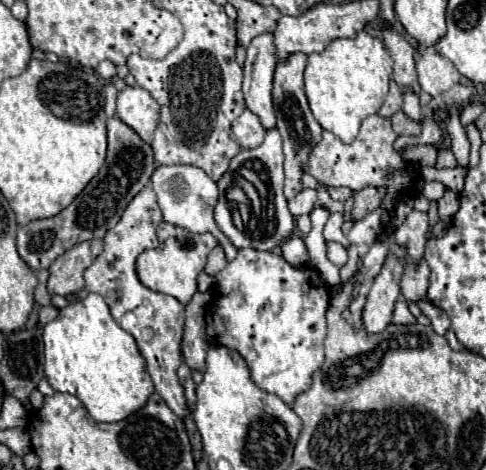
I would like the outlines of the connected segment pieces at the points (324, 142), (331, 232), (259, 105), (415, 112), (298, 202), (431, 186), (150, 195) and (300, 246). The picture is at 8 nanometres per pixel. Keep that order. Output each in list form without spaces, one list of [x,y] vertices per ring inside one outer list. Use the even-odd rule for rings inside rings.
[[[370,115],[368,119],[364,119],[356,141],[350,145],[342,143],[330,131],[322,131],[320,143],[312,147],[312,155],[308,157],[308,171],[318,183],[328,187],[348,187],[352,191],[360,191],[364,187],[384,187],[386,191],[380,207],[392,211],[402,197],[414,199],[418,195],[416,191],[412,191],[416,185],[416,177],[410,177],[408,163],[404,161],[402,151],[394,149],[396,137],[398,135],[392,131],[390,119],[380,115]]]
[[[339,212],[331,214],[329,221],[324,226],[323,236],[326,241],[336,241],[336,243],[344,245],[344,249],[348,249],[350,247],[350,241],[342,233],[342,223],[344,223],[344,219],[342,219],[342,215]]]
[[[262,33],[254,37],[248,45],[248,55],[244,63],[244,99],[246,107],[256,113],[264,129],[276,125],[272,109],[272,75],[276,67],[276,45],[272,33]]]
[[[412,89],[404,91],[404,107],[402,107],[402,111],[414,121],[420,121],[420,117],[422,117],[422,107],[420,107],[418,95]]]
[[[302,189],[294,199],[288,201],[288,209],[292,211],[294,217],[298,217],[304,213],[310,213],[314,207],[314,201],[316,201],[316,191],[314,189]]]
[[[432,181],[432,183],[426,183],[426,187],[424,187],[424,191],[422,191],[430,201],[434,199],[434,201],[438,201],[440,197],[442,197],[442,193],[444,193],[444,185],[442,183],[438,183],[438,181]]]
[[[144,187],[128,203],[122,219],[104,235],[104,251],[84,271],[84,279],[86,289],[90,293],[102,295],[110,307],[114,321],[136,339],[142,357],[146,359],[146,367],[154,381],[156,393],[166,401],[174,415],[186,419],[192,411],[186,403],[184,387],[176,377],[176,369],[180,365],[180,341],[184,333],[184,305],[170,295],[144,287],[136,275],[136,257],[146,249],[158,247],[156,229],[160,223],[162,211],[156,203],[156,195],[150,187]]]
[[[292,235],[288,237],[282,245],[280,245],[282,257],[290,263],[290,265],[306,265],[306,243],[302,237]]]

